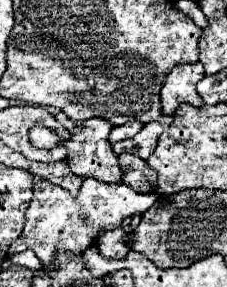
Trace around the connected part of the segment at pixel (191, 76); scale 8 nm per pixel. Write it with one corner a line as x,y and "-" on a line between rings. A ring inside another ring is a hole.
200,63
192,65
176,65
166,77
166,83
160,91
160,103
164,115
174,115
178,105
190,103
194,107
202,107
204,101
196,91
196,83
204,79
204,67

